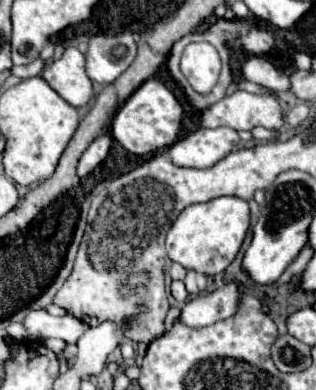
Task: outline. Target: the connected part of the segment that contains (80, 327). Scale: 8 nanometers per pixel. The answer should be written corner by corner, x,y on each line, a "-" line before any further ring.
31,311
23,325
29,329
31,335
45,339
45,337
57,337
65,343
77,343
77,339
87,331
87,325
79,319
65,315
65,317
53,317
47,311

